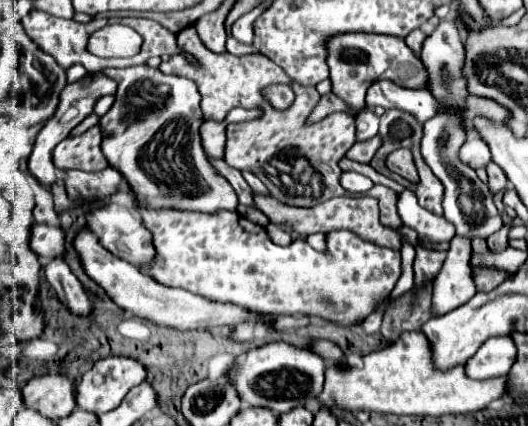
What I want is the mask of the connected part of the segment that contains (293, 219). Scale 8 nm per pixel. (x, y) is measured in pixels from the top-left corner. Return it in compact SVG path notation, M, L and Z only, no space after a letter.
M254 195L254 201L256 201L256 207L268 215L268 219L276 225L286 225L290 227L292 231L308 237L312 233L328 233L328 231L338 231L338 229L348 229L356 235L360 235L362 239L366 241L372 241L372 243L378 243L382 247L392 247L396 251L402 249L402 233L394 231L394 229L388 229L380 223L378 219L378 199L374 197L334 197L326 203L320 203L312 209L302 209L302 207L290 207L290 205L284 205L280 201L276 201L274 197L270 195Z

